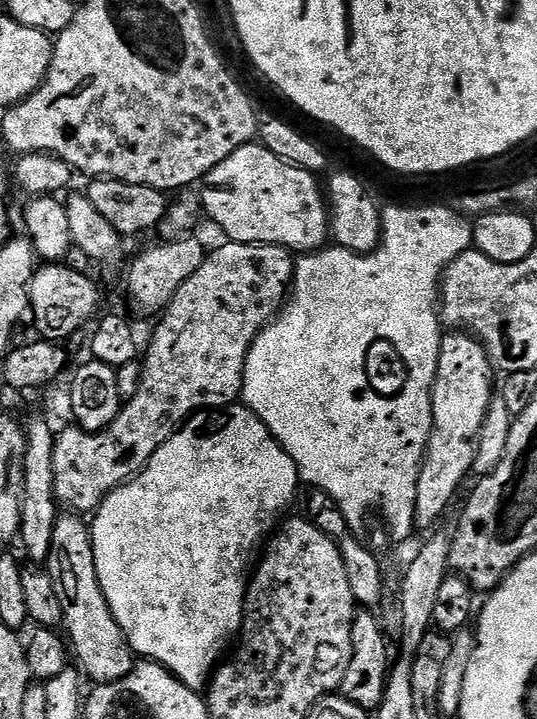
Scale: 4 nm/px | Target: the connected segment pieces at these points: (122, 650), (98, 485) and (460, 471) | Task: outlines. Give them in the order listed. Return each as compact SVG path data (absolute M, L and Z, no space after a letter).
M76 514L57 515L52 553L46 561L46 568L56 584L58 598L61 599L64 611L62 628L72 635L70 652L73 657L76 655L75 663L79 671L96 684L109 684L130 674L134 666L134 653L106 602L104 591L96 577L92 534L89 525L80 520L83 519Z
M224 242L221 248L216 248L207 253L202 262L202 266L198 266L198 270L194 270L194 274L190 274L190 278L186 278L186 282L182 282L182 286L178 290L178 294L174 294L174 298L168 303L168 307L164 309L159 317L160 325L156 328L156 333L152 336L152 341L148 344L148 353L145 354L144 360L142 356L142 367L140 370L140 385L138 386L138 394L134 394L134 398L130 398L120 409L120 413L114 418L114 422L110 422L108 428L103 428L101 432L84 432L75 426L69 427L70 430L65 436L57 435L56 445L53 448L53 472L54 486L57 501L61 505L64 504L65 509L71 510L76 514L95 513L100 507L100 503L107 498L121 484L128 483L133 476L143 470L150 462L150 458L160 449L161 446L176 432L176 429L183 425L189 416L201 411L211 410L214 408L224 408L227 404L235 404L241 399L244 391L244 367L248 361L248 351L251 350L252 344L256 341L261 331L268 327L273 320L276 319L278 313L283 309L286 303L286 297L289 295L292 286L292 273L294 271L294 256L287 248L278 246L277 244L233 244Z
M460 330L448 335L440 341L438 370L432 387L432 433L424 462L420 465L414 502L414 525L417 529L435 529L441 523L440 515L451 506L460 483L470 476L483 420L494 397L494 369L480 341Z

